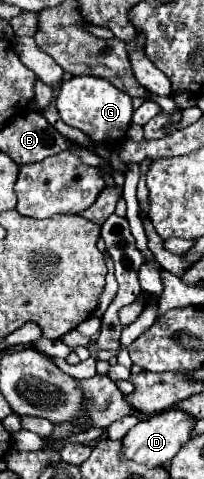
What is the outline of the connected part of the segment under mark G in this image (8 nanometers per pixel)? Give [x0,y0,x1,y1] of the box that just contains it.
[56,75,160,147]

